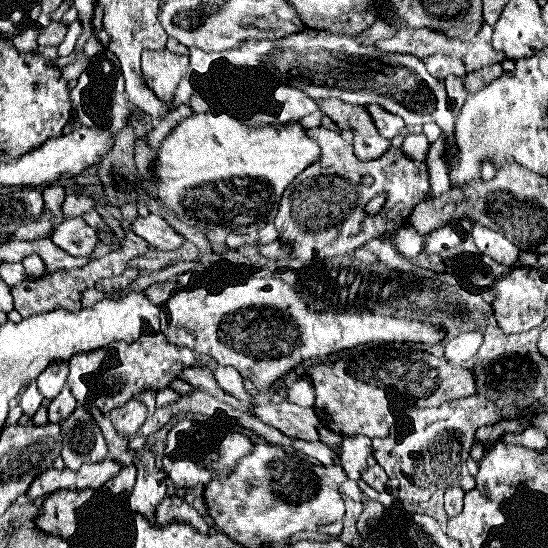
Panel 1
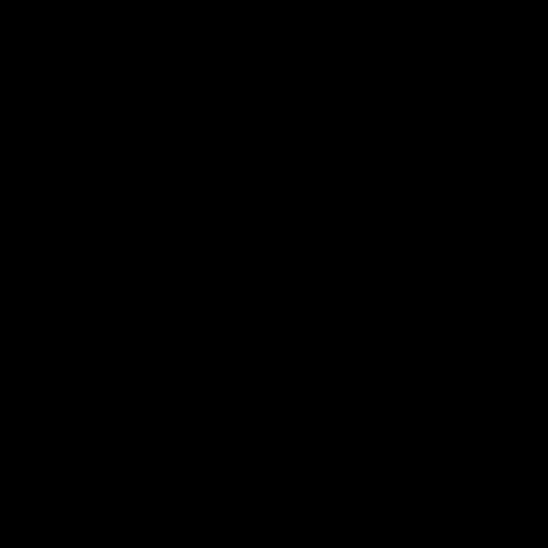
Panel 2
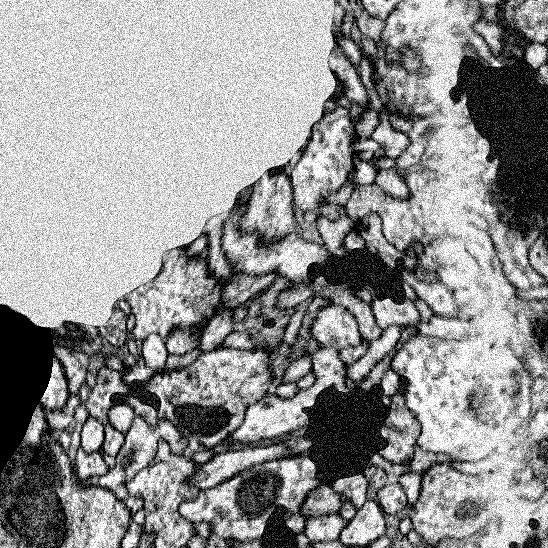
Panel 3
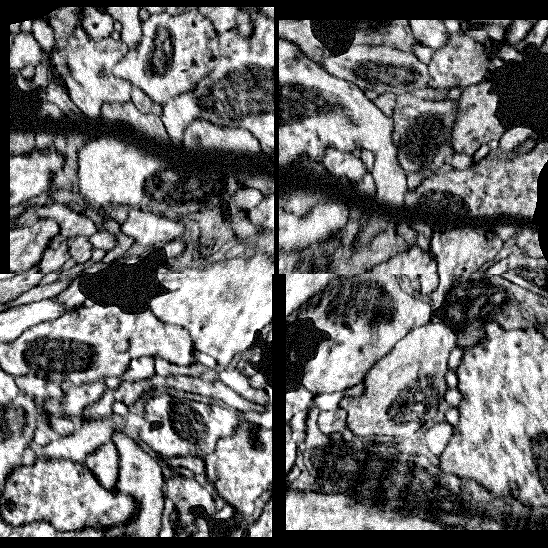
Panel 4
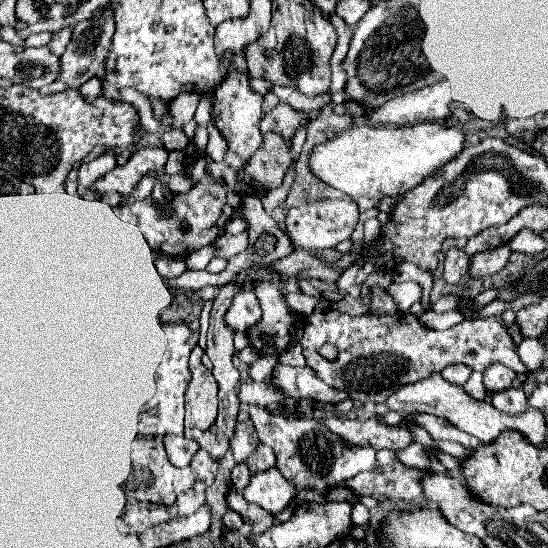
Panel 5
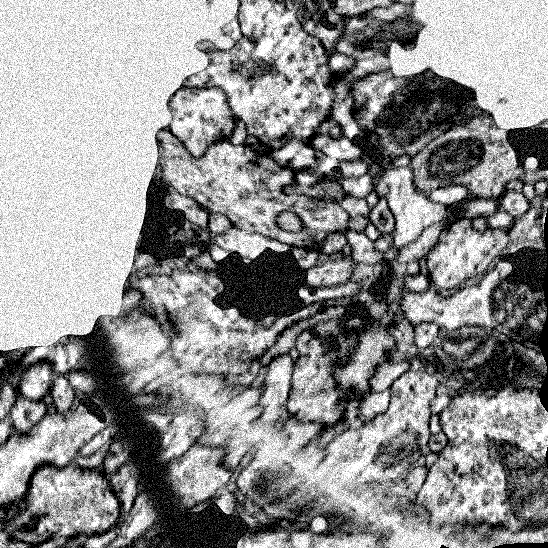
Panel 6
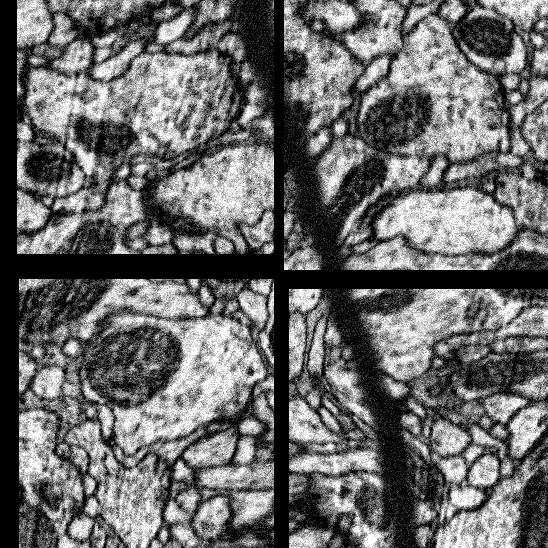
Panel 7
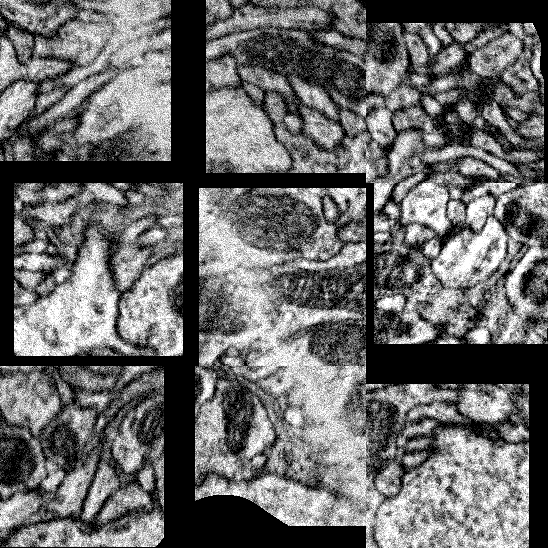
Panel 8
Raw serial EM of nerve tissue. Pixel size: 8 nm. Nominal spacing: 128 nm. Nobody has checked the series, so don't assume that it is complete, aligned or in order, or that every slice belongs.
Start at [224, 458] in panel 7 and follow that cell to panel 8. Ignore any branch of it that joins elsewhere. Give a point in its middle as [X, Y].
[338, 349]

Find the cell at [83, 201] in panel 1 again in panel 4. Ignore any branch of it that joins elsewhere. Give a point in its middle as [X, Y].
[16, 251]

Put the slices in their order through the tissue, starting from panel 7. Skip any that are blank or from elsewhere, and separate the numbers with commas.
7, 3, 5, 6, 4, 1, 8

